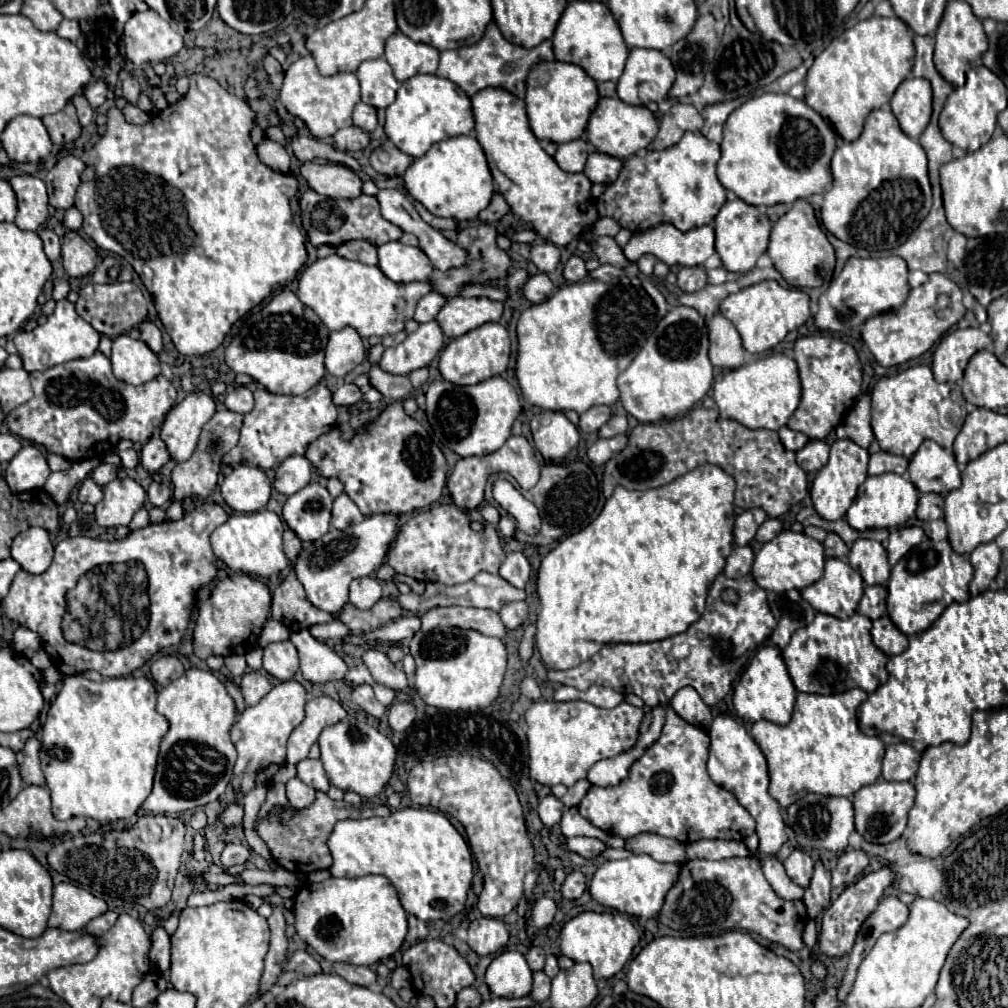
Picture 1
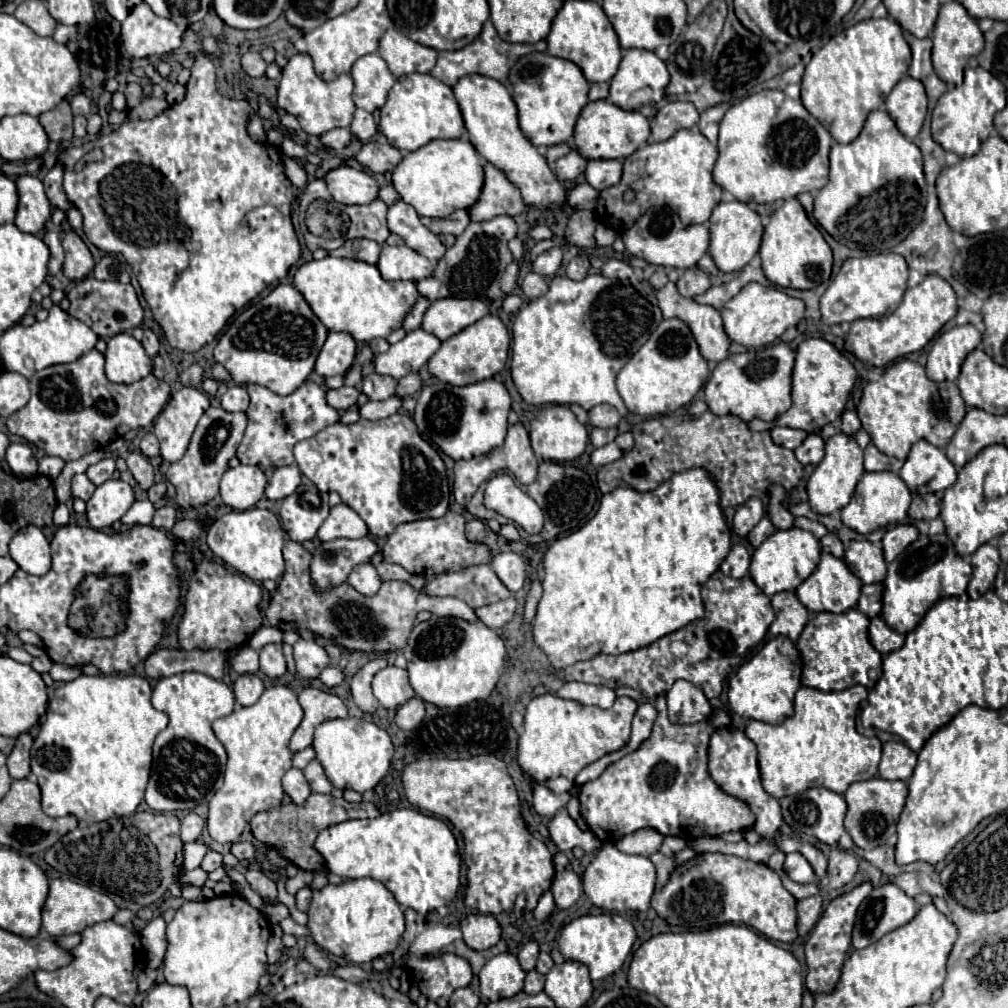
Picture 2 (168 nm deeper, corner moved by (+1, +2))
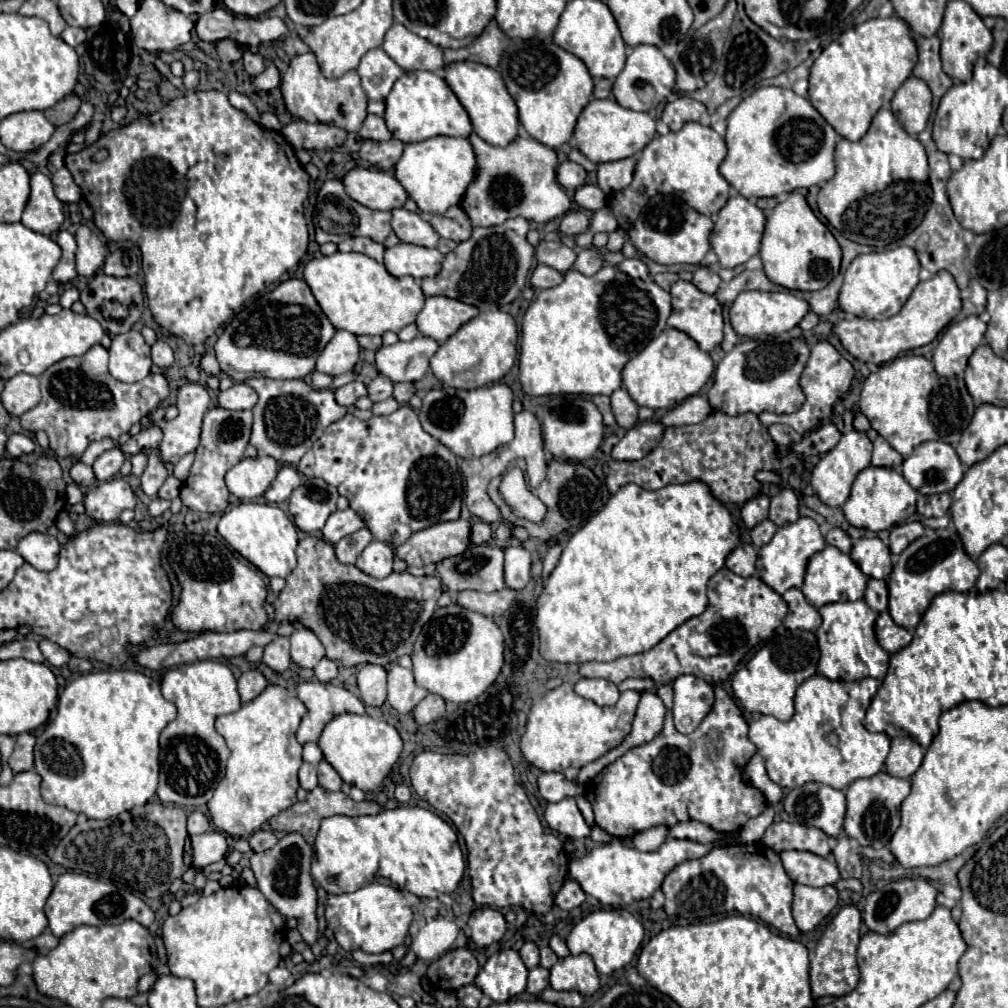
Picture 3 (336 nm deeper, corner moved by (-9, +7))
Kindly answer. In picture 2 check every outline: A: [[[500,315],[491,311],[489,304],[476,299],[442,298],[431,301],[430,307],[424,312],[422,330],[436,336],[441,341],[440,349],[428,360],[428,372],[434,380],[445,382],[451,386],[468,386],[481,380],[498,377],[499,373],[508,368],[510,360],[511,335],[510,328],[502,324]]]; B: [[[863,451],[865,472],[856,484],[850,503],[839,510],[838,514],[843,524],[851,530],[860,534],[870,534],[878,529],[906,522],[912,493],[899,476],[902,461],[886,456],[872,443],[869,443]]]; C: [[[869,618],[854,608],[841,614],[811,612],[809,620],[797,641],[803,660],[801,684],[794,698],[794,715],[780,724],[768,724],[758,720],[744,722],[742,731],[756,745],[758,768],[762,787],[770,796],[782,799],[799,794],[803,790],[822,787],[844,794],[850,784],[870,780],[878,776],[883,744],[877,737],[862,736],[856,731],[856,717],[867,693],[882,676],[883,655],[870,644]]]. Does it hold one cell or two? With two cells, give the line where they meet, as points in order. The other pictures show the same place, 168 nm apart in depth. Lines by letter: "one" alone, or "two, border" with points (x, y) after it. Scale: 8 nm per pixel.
A: two, border (491, 311), (466, 326), (441, 341)
B: two, border (865, 471), (887, 469), (898, 475)
C: two, border (803, 685), (827, 691), (840, 690), (850, 685), (861, 684), (868, 691)

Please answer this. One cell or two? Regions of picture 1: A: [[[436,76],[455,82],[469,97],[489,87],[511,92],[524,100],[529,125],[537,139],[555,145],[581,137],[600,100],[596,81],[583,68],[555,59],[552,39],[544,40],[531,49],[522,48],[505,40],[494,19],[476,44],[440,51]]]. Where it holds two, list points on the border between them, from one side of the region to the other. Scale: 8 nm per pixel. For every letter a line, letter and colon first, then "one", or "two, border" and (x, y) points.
A: two, border (555, 60), (539, 61), (530, 68), (525, 78), (524, 99)

